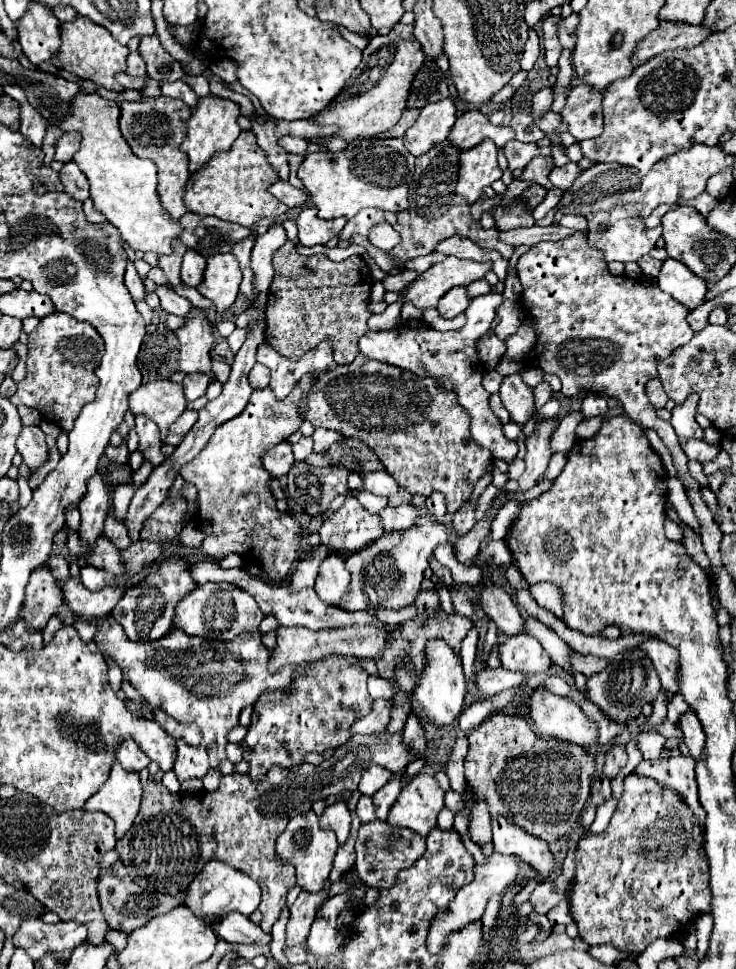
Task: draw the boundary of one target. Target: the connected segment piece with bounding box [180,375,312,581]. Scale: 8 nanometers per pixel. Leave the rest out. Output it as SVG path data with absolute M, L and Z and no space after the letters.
M304 375L300 385L284 401L276 401L270 387L254 389L246 409L238 417L222 423L214 431L214 435L210 437L206 447L188 465L182 467L180 473L182 473L184 481L192 483L198 489L200 501L198 501L198 511L196 511L196 525L204 533L204 541L200 545L200 551L204 555L222 559L230 553L240 553L244 559L252 559L259 563L263 572L268 573L270 579L274 579L274 581L286 579L286 575L290 571L290 565L298 557L298 551L300 551L302 529L300 529L300 523L296 521L294 516L287 512L278 511L276 499L274 499L272 489L270 489L272 475L262 467L260 459L262 459L266 449L270 449L272 445L284 441L290 433L298 431L298 427L302 423L302 417L296 411L296 401L304 395L304 391L308 391L310 383L312 383L312 377Z

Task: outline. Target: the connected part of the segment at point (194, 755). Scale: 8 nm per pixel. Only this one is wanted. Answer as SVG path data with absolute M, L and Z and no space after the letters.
M112 615L98 625L94 643L104 657L110 657L120 665L122 673L128 675L130 685L136 687L152 707L166 711L178 723L196 723L200 727L200 745L188 745L184 739L178 739L176 743L178 755L174 773L178 781L204 777L210 769L218 769L218 765L226 759L226 735L238 725L240 711L248 705L254 705L264 691L290 691L296 669L308 669L312 665L302 663L270 673L268 663L272 649L262 643L260 631L244 633L234 641L220 643L186 635L174 627L168 631L168 635L164 635L164 639L156 639L156 643L134 643L124 635L122 627L116 623L116 619L112 619Z

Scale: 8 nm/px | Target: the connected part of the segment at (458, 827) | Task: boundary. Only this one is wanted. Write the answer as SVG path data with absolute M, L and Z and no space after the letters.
M464 808L456 813L453 828L459 833L464 846L468 849L468 851L470 851L470 853L472 853L472 857L474 857L474 861L476 861L474 881L472 881L470 885L462 887L462 889L456 893L454 901L450 903L448 911L438 913L438 915L436 915L436 919L432 921L430 935L428 935L428 951L430 951L430 953L438 953L438 951L442 949L442 945L444 945L444 937L446 937L450 931L462 929L462 927L466 927L468 923L472 923L472 921L480 919L480 917L482 917L482 913L484 913L484 909L486 909L488 899L490 899L492 895L502 893L502 891L504 891L504 889L506 889L512 881L516 881L516 875L518 875L518 871L520 871L520 859L516 859L514 855L500 855L500 853L484 855L484 853L482 853L482 849L480 849L478 845L474 845L474 843L472 843L468 833L469 820L470 811Z

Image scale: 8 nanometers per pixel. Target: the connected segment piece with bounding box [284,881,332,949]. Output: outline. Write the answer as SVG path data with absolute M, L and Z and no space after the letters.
M328 881L324 891L320 891L320 893L302 891L298 895L296 903L290 907L290 919L288 919L288 925L286 925L286 945L284 945L284 949L290 949L290 947L306 941L308 929L310 929L314 917L316 917L316 907L322 905L322 901L326 899L330 885L332 883Z

